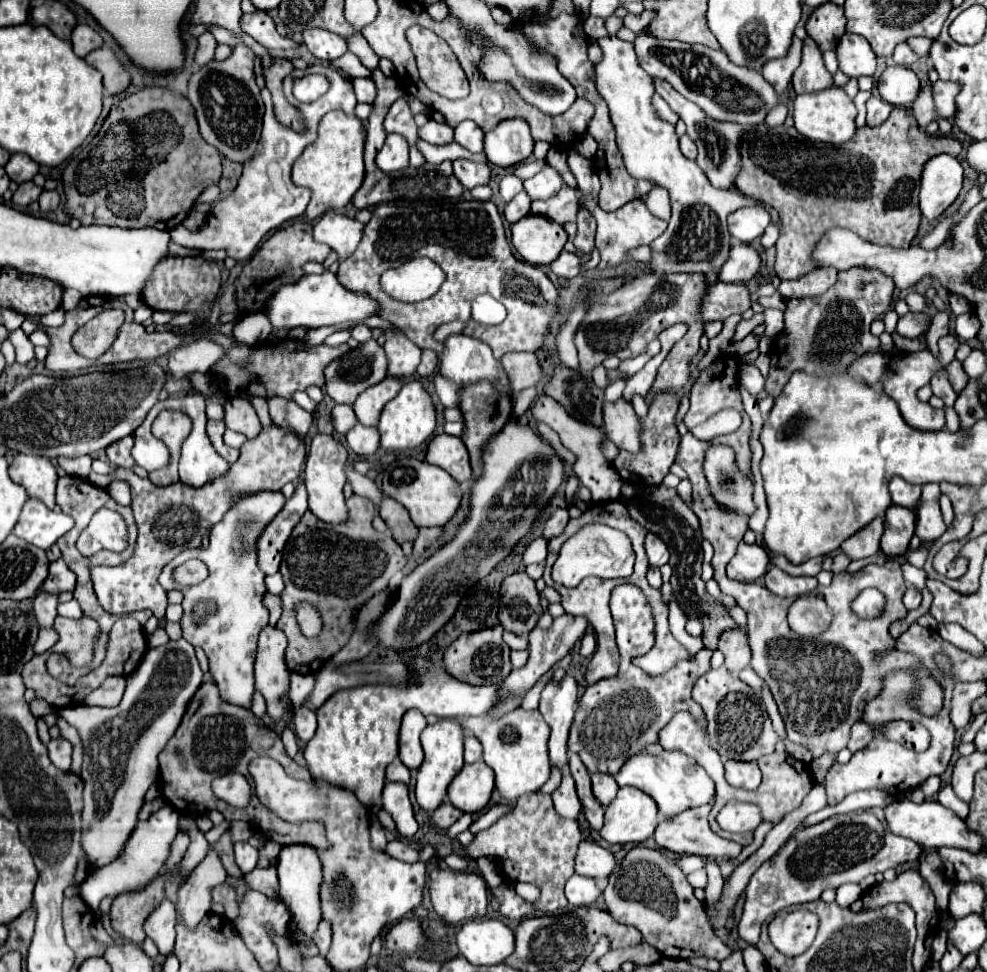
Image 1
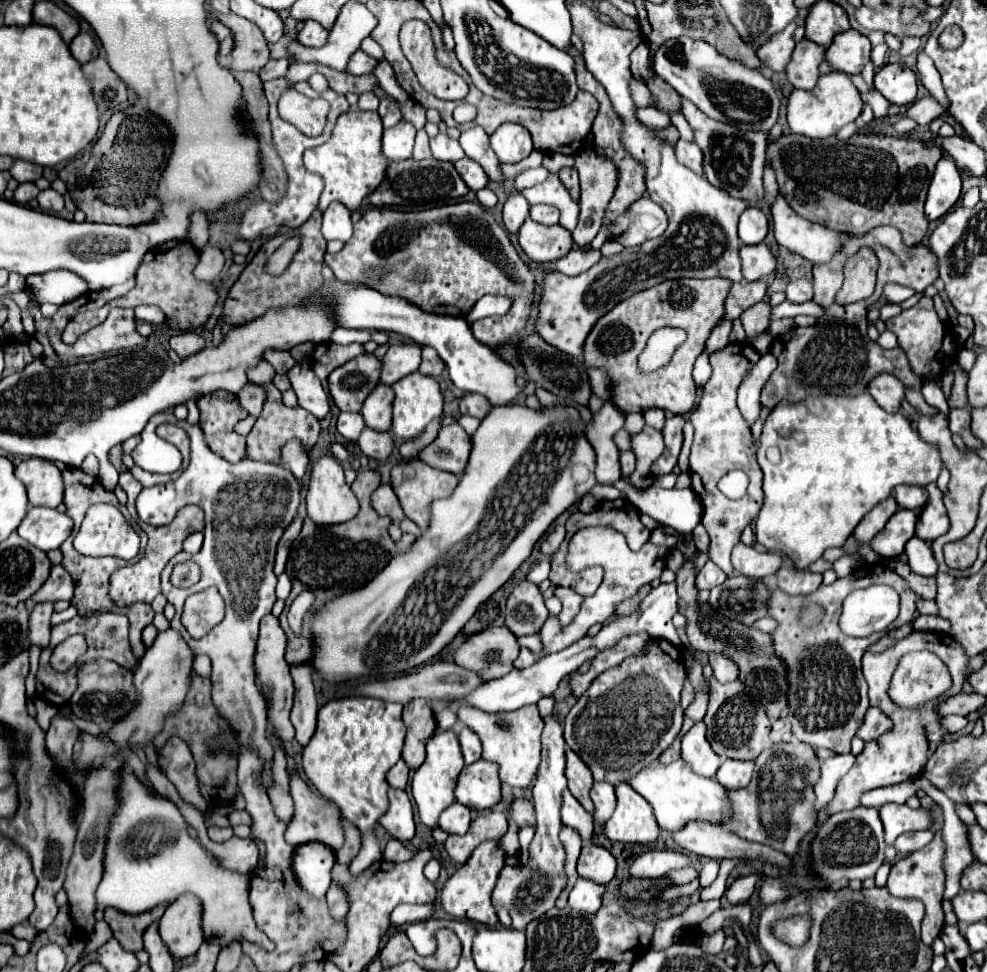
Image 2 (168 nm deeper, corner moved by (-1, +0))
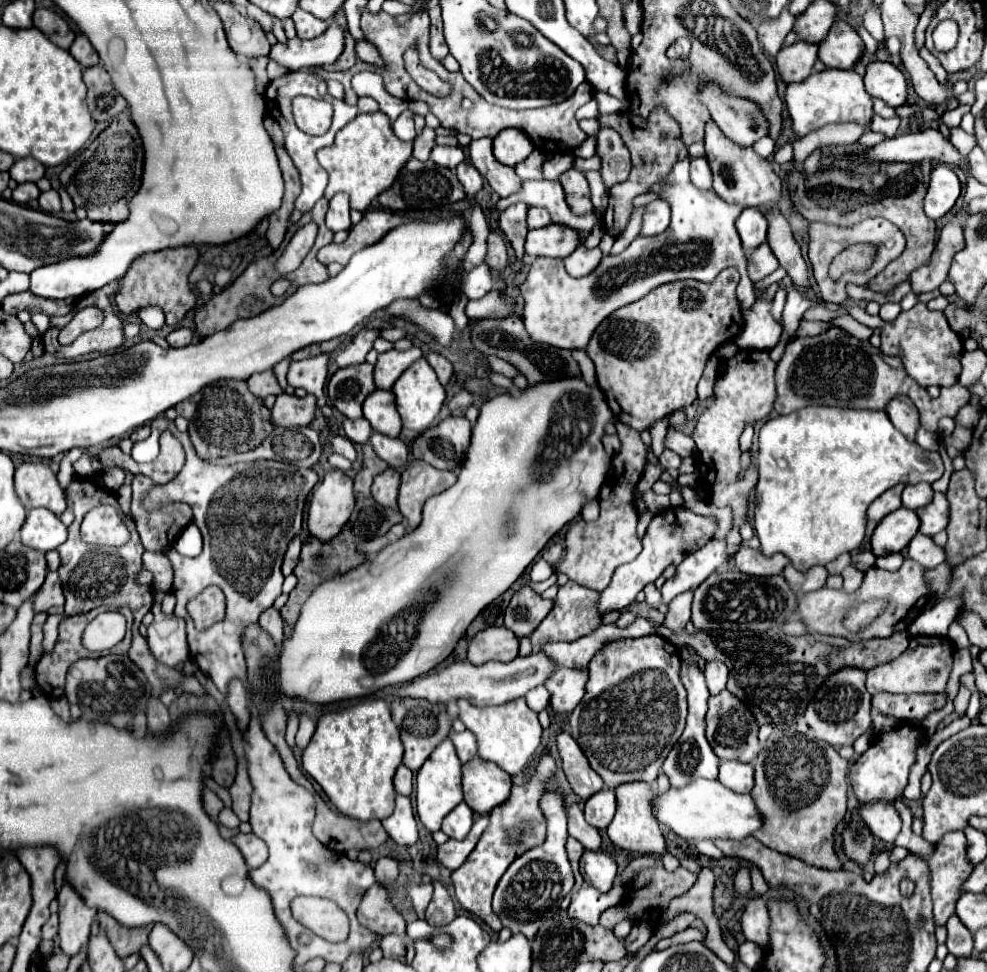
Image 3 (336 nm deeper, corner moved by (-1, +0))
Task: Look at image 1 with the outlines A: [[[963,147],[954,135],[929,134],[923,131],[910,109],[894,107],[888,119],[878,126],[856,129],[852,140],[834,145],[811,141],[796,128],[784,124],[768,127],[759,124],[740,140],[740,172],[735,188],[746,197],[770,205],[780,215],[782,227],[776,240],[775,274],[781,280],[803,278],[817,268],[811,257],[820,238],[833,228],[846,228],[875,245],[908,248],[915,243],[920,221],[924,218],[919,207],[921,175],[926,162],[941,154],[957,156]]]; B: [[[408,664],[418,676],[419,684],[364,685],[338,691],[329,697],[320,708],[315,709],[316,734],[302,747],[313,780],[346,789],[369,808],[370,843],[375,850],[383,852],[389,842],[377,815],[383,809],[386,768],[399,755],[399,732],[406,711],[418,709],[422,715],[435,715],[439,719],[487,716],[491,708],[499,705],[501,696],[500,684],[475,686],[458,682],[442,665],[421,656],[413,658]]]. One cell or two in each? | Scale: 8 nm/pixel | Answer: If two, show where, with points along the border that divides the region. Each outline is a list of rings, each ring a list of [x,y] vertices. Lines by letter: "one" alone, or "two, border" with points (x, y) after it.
A: one
B: one

